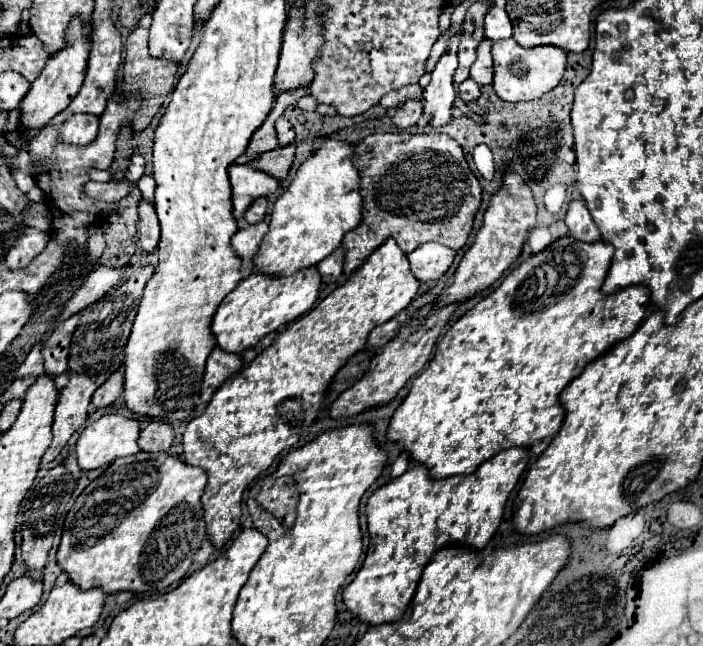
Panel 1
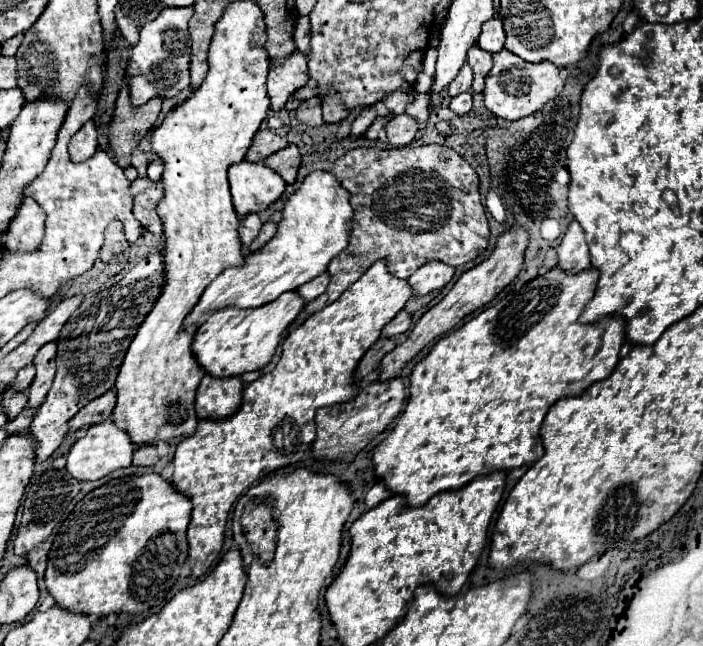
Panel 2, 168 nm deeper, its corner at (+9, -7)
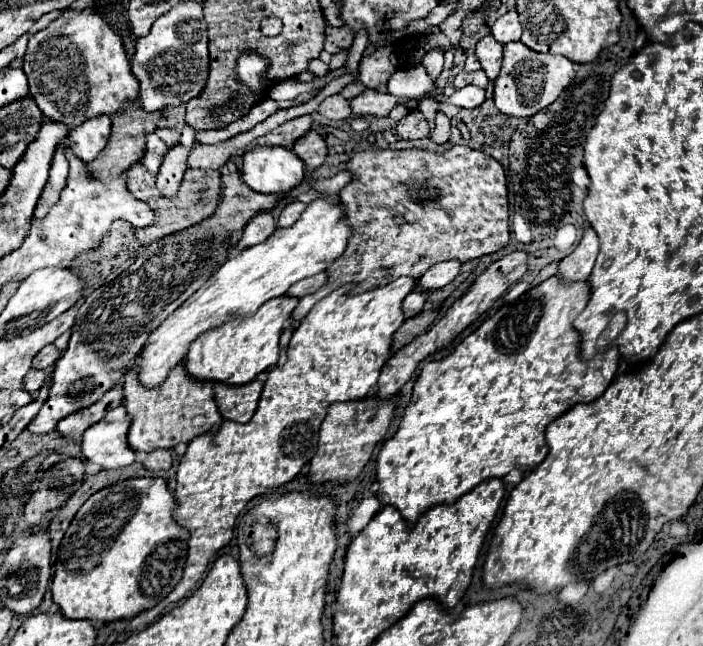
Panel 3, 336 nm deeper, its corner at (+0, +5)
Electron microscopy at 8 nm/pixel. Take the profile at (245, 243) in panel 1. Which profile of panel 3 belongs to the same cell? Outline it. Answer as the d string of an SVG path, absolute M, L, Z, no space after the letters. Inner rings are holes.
M295 200L295 202L289 202L289 204L283 208L281 216L277 218L277 226L279 226L279 228L285 228L285 226L295 224L295 222L299 220L299 216L301 216L303 208L305 208L305 204L303 204L303 202L297 202L297 200Z

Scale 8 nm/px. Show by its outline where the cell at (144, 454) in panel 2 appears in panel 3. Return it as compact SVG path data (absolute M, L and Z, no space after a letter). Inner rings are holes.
M157 448L157 450L149 452L143 462L145 462L145 468L147 468L147 470L155 470L155 472L167 470L167 468L171 466L171 450L167 450L167 448Z

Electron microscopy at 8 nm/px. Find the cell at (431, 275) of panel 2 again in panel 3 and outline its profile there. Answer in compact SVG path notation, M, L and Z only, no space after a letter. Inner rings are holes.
M445 260L445 262L437 262L433 264L421 278L419 278L419 286L423 286L425 290L433 290L433 288L443 288L447 286L461 270L461 262L459 260Z

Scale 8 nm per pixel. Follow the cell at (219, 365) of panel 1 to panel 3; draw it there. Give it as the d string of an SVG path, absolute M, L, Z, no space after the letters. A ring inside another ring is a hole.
M253 380L253 382L243 384L243 386L213 382L215 402L217 402L221 416L225 420L247 422L257 408L263 385L261 380Z

